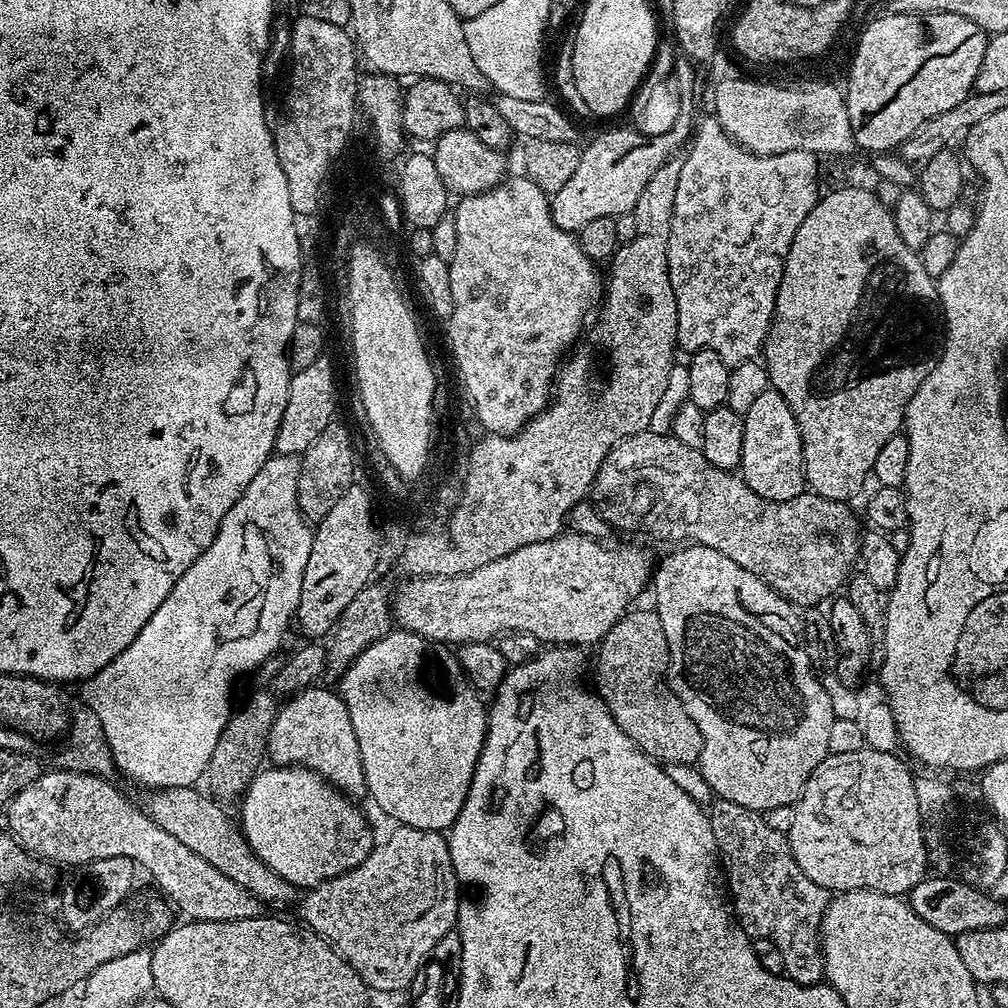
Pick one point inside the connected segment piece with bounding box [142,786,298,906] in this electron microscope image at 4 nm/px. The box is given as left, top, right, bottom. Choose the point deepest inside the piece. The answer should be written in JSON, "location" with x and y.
{"location":[197,822]}

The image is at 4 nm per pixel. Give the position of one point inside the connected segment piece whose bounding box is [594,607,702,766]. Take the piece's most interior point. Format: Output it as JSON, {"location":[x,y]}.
{"location":[632,679]}

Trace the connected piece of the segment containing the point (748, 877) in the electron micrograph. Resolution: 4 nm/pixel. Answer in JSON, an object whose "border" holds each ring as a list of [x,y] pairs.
{"border":[[[717,799],[711,805],[708,821],[714,830],[714,842],[718,842],[730,903],[740,929],[753,940],[769,940],[778,946],[778,950],[782,950],[782,958],[786,958],[784,975],[789,980],[799,984],[821,983],[824,980],[824,952],[820,949],[820,927],[828,909],[830,893],[802,874],[802,866],[794,862],[787,835],[766,826],[759,811]]]}

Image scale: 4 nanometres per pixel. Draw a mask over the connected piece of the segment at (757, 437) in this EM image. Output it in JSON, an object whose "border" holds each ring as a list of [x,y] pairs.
{"border":[[[773,387],[750,405],[750,410],[743,413],[744,433],[742,434],[742,458],[738,469],[739,475],[763,500],[786,502],[800,496],[806,490],[804,478],[804,459],[802,458],[802,438],[798,422],[786,406],[786,398],[778,394]]]}

